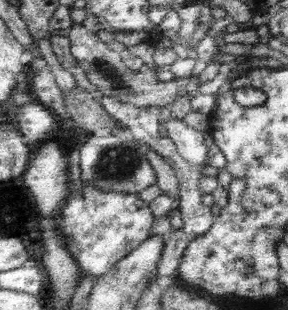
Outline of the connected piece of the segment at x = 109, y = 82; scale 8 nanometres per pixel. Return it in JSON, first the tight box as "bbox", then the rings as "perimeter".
{"bbox":[68,23,201,110],"perimeter":[[[74,23],[68,34],[71,54],[76,62],[83,68],[91,84],[103,95],[114,96],[124,104],[136,108],[151,108],[161,110],[172,108],[177,103],[177,98],[194,98],[199,93],[201,73],[190,74],[187,78],[174,78],[168,82],[159,82],[156,72],[141,72],[131,70],[121,58],[121,55],[100,40],[97,34]]]}

